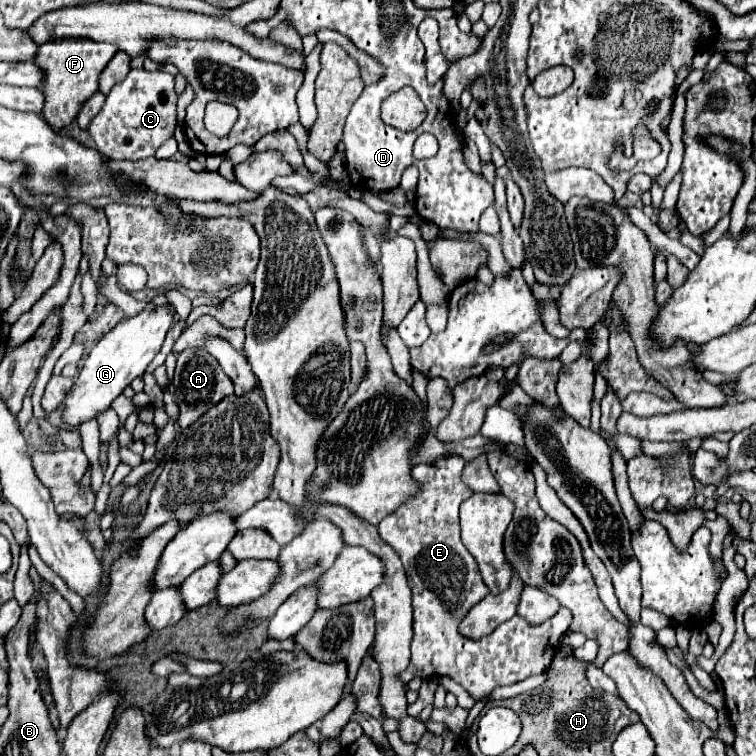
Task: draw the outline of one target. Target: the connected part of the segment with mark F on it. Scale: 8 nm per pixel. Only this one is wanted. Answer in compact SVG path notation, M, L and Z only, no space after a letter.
M60 39L38 47L32 63L44 69L44 85L40 85L40 91L44 93L44 109L40 115L48 119L52 129L62 131L76 119L80 105L84 105L84 101L88 101L88 97L98 91L98 77L116 51L116 45L94 43L88 39Z

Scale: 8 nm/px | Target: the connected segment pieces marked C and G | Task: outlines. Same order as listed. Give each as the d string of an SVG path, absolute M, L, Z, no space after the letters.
M132 69L124 81L116 83L102 107L92 119L88 133L94 137L98 151L110 159L144 159L174 135L176 127L176 91L174 77L166 71Z
M156 307L152 313L142 311L140 315L126 319L118 323L112 331L108 331L88 353L88 359L84 361L84 367L68 393L68 397L62 403L62 421L80 427L82 423L96 419L100 413L110 409L112 401L136 379L140 377L150 361L160 351L164 337L172 325L174 307Z

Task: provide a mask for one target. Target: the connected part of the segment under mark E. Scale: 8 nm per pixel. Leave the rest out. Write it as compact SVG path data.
M444 455L432 465L416 465L412 469L412 479L420 483L418 493L408 497L408 501L404 501L394 513L384 517L378 531L384 543L396 549L402 559L408 585L412 589L412 657L400 679L408 683L414 677L432 677L432 673L446 675L480 701L498 685L512 685L532 675L546 673L560 645L560 637L568 631L572 615L568 609L560 609L542 625L530 625L522 617L514 615L512 621L502 623L494 629L494 633L476 641L460 635L460 621L488 595L488 587L480 577L474 557L460 541L458 507L474 493L468 485L464 485L460 471L464 471L464 461L458 455Z

